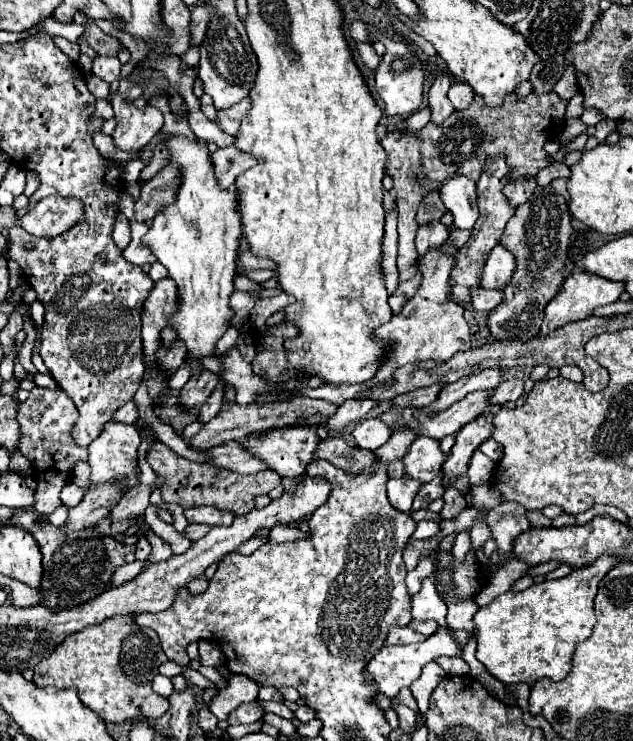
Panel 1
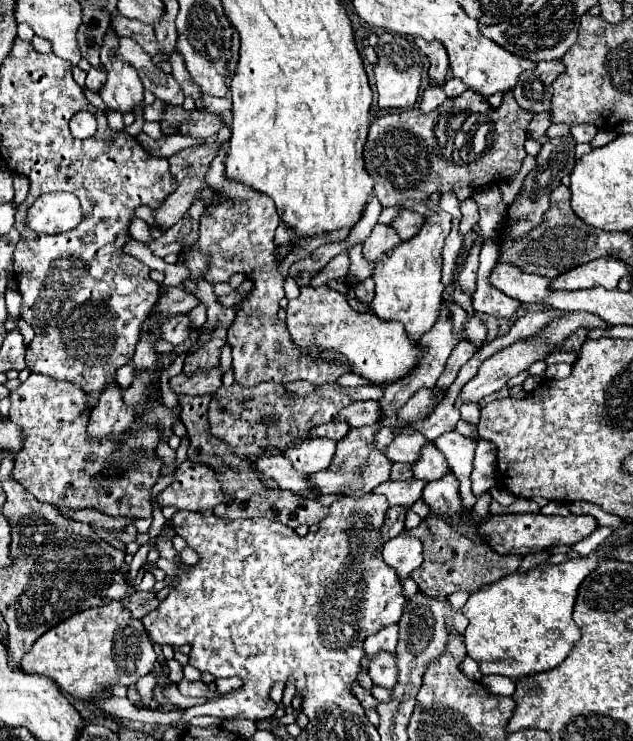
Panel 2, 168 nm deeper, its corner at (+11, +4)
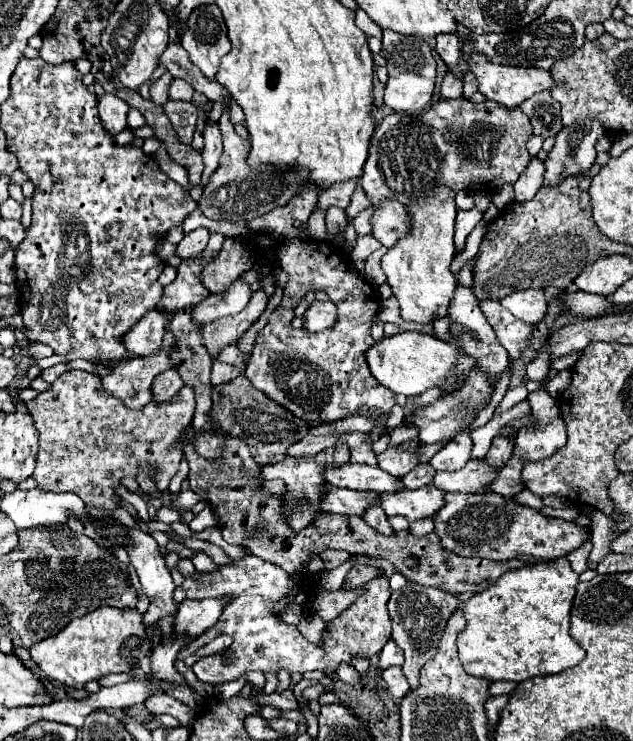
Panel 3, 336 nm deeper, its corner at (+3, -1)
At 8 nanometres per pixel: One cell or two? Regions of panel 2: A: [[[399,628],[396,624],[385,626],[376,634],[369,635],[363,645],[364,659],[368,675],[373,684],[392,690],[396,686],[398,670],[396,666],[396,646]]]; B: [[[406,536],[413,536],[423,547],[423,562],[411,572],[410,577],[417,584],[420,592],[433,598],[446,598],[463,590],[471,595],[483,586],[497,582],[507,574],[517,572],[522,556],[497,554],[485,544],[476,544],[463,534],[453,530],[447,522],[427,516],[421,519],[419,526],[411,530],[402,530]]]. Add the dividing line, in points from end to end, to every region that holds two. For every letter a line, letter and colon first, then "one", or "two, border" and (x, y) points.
A: two, border (393, 653), (381, 650), (366, 662)
B: one

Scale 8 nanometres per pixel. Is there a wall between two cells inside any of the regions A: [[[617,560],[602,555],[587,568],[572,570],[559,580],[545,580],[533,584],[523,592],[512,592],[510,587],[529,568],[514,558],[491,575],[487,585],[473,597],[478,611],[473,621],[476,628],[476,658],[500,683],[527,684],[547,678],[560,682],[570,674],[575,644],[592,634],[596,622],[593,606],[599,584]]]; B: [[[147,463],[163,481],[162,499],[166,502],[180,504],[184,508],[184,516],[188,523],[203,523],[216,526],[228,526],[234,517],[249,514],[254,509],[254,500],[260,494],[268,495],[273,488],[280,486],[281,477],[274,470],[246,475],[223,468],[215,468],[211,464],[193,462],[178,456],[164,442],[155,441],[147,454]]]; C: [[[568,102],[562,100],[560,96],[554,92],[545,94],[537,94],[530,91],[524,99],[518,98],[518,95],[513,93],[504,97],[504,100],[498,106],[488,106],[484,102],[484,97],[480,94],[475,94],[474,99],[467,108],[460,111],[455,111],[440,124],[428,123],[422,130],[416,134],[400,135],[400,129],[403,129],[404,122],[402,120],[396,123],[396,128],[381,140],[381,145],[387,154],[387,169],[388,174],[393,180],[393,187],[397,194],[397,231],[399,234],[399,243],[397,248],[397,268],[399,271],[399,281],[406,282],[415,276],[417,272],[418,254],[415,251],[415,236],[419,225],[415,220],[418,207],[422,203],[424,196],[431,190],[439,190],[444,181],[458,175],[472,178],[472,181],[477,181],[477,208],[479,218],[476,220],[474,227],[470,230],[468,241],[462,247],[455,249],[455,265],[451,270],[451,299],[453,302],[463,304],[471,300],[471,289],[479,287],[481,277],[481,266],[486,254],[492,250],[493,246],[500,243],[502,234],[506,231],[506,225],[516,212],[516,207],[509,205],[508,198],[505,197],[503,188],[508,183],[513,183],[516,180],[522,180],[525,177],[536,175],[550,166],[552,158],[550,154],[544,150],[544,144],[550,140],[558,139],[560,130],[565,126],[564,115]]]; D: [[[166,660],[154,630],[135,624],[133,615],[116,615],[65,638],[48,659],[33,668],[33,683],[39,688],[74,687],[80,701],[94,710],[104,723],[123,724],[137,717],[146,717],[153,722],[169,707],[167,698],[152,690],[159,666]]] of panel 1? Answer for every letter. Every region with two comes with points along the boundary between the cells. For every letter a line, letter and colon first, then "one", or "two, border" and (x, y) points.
A: two, border (509, 591), (501, 592), (486, 604), (478, 607)
B: two, border (184, 509), (195, 505), (211, 504), (218, 508), (230, 510), (235, 516)
C: two, border (515, 180), (510, 175), (512, 170), (502, 153), (485, 159), (477, 181)
D: one

